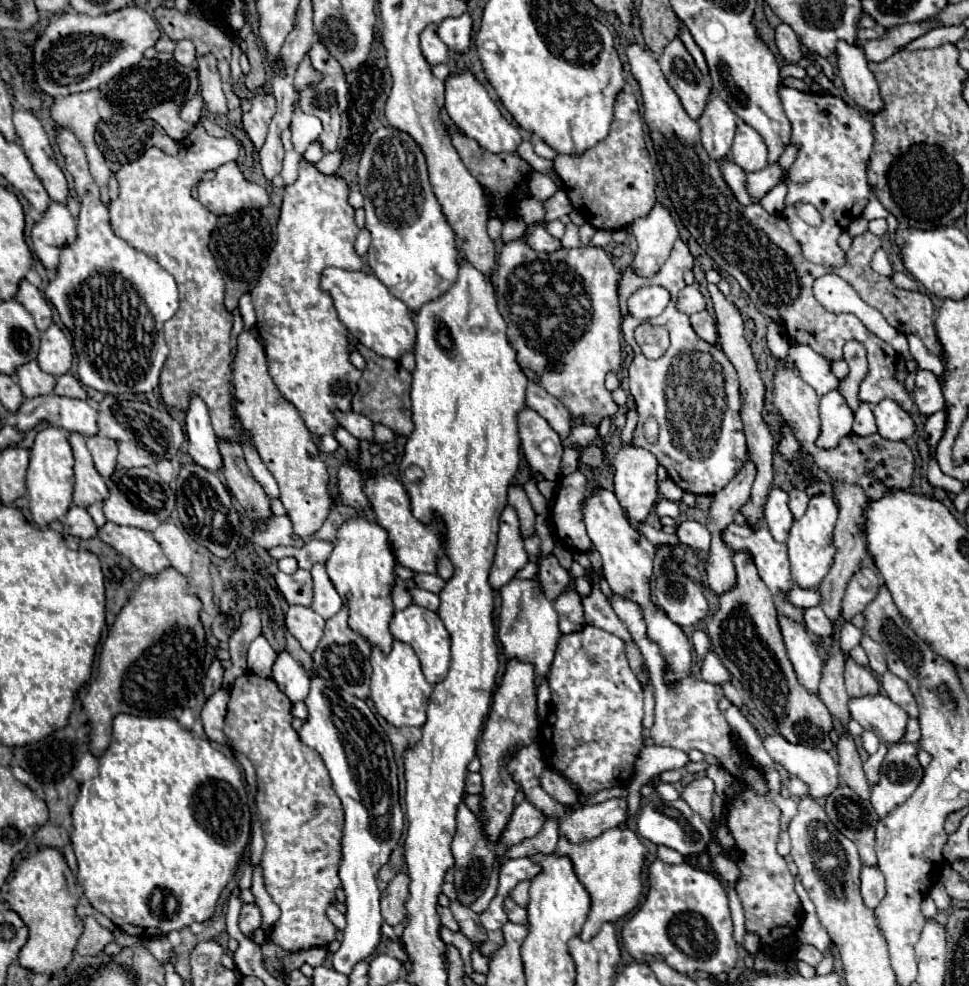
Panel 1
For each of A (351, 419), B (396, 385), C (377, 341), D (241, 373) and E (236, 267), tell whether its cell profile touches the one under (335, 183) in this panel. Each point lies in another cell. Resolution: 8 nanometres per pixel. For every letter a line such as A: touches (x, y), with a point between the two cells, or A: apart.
A: touches (340, 411)
B: touches (356, 389)
C: touches (329, 294)
D: touches (283, 397)
E: touches (265, 265)

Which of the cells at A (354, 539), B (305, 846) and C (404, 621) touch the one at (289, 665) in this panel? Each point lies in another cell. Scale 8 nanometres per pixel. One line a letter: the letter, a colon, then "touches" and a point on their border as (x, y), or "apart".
A: apart
B: touches (280, 690)
C: apart

